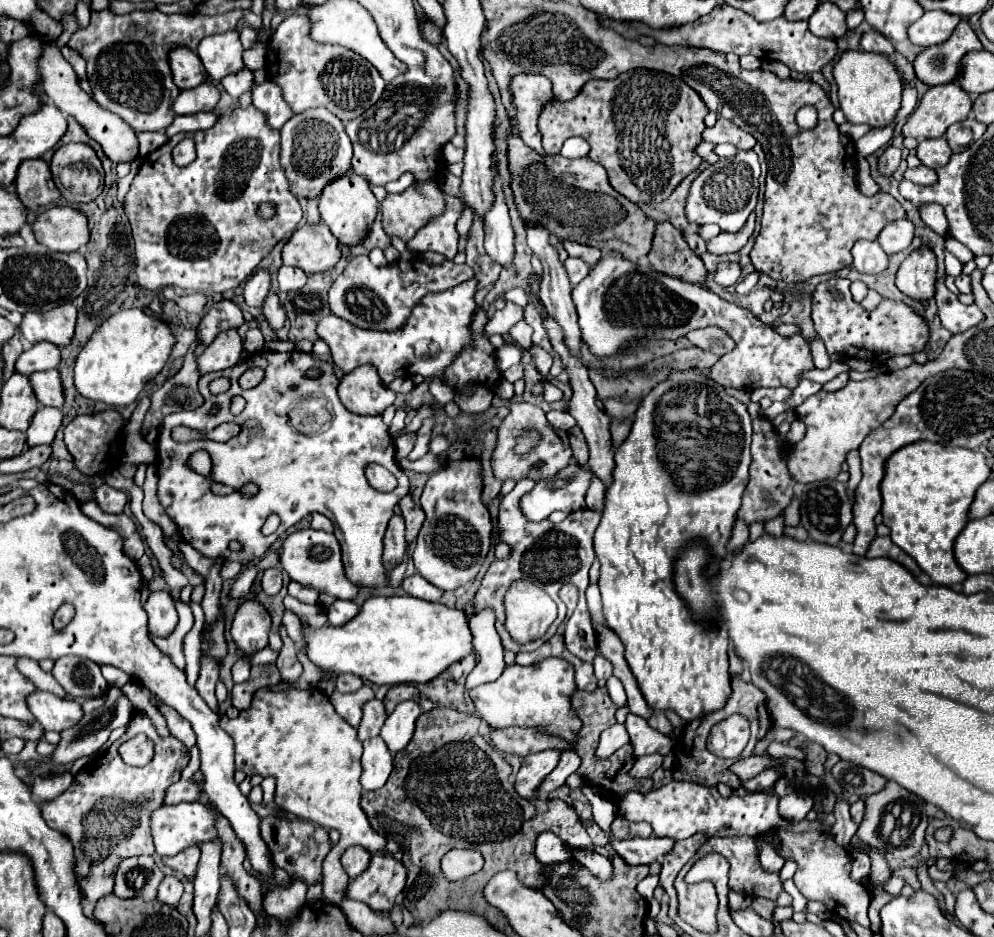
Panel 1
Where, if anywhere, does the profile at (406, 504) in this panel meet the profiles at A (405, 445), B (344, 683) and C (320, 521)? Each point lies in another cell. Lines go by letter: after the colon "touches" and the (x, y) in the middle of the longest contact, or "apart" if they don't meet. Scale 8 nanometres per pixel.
A: apart
B: apart
C: apart

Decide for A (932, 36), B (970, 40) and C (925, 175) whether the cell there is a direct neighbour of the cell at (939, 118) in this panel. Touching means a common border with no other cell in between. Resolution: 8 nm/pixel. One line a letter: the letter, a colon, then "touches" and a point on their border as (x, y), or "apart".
A: apart
B: touches (944, 83)
C: apart

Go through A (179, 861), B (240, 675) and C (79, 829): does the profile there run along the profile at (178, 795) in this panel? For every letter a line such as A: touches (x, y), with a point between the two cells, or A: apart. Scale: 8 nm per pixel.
A: apart
B: apart
C: touches (166, 790)

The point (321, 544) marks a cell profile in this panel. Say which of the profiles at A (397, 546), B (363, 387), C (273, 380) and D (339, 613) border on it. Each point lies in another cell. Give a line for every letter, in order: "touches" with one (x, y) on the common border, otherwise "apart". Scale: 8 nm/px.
A: apart
B: apart
C: touches (342, 561)
D: touches (345, 599)

